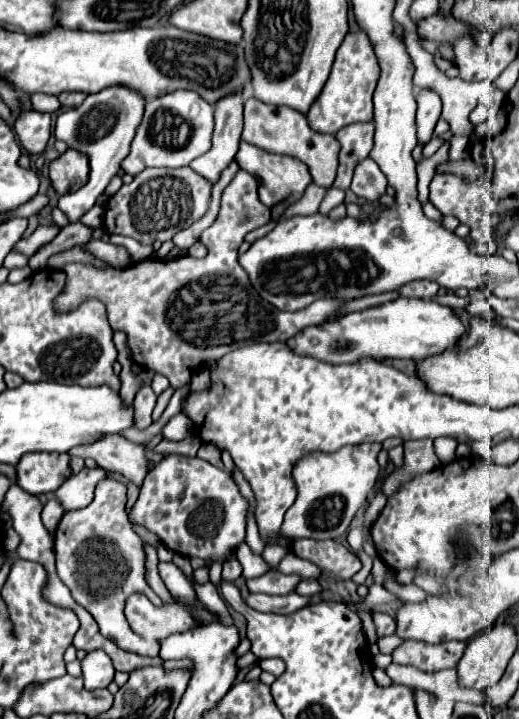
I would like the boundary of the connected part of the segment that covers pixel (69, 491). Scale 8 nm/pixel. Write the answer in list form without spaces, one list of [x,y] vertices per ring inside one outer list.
[[[83,468],[79,474],[73,474],[63,486],[59,486],[53,496],[63,506],[65,512],[81,510],[89,506],[93,500],[93,490],[99,480],[103,480],[107,474],[103,468]]]

